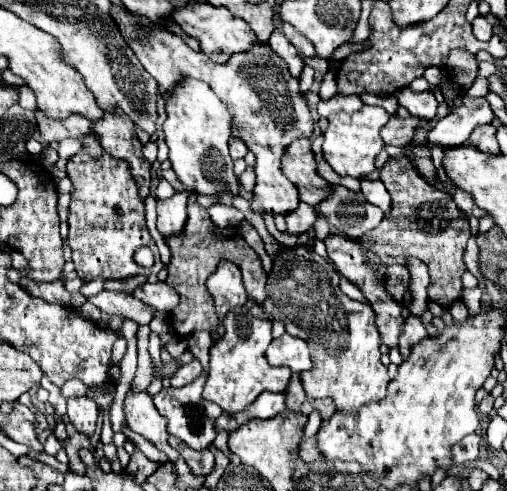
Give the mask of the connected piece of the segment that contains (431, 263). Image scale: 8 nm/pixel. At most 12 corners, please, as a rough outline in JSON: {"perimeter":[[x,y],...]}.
{"perimeter":[[407,156],[381,168],[393,210],[361,244],[381,264],[421,258],[429,300],[461,294],[469,224]]}

